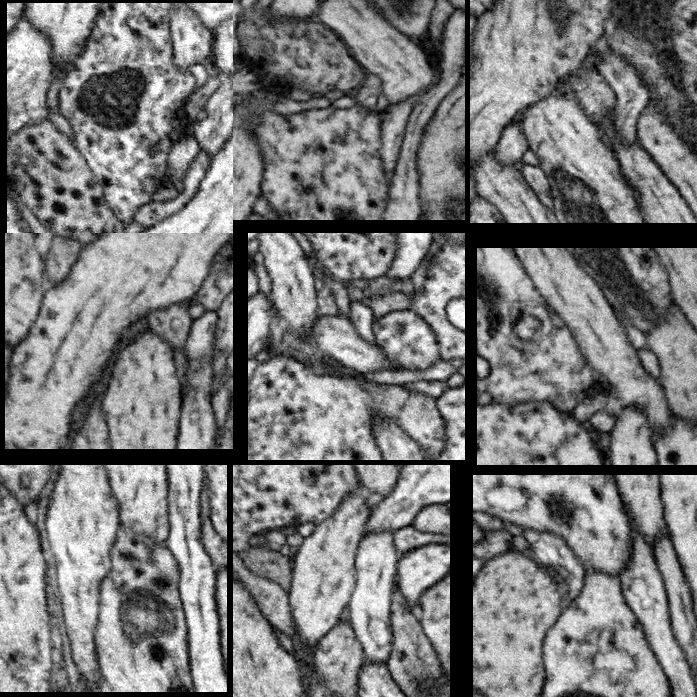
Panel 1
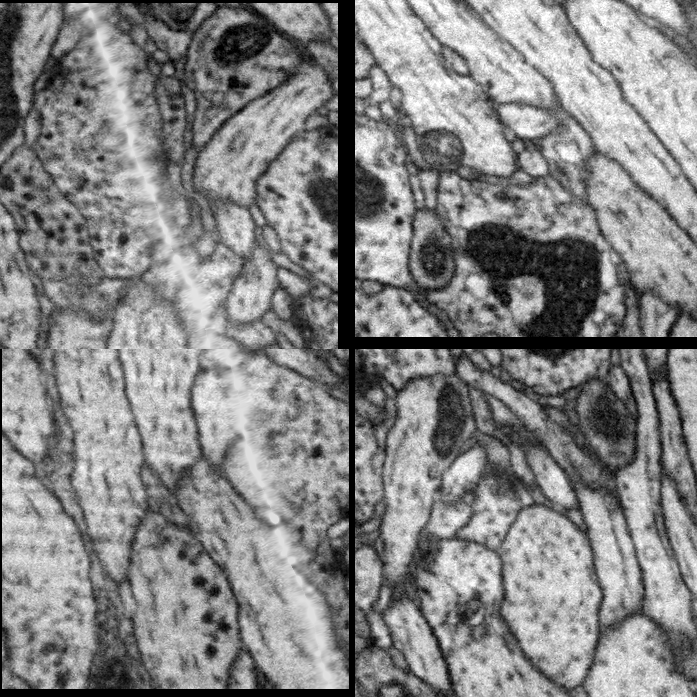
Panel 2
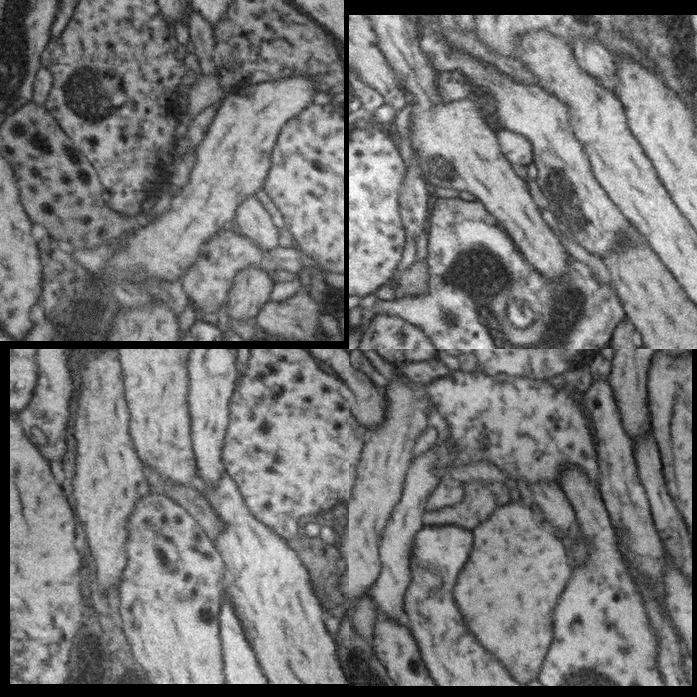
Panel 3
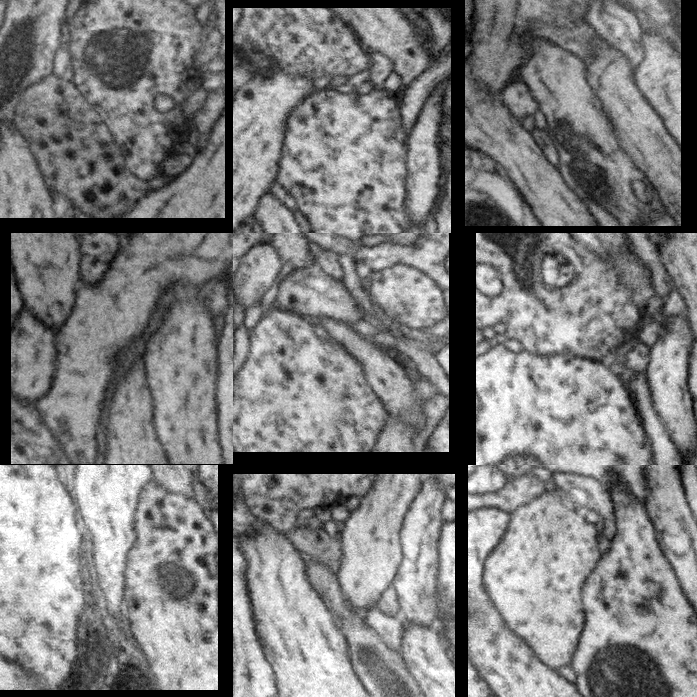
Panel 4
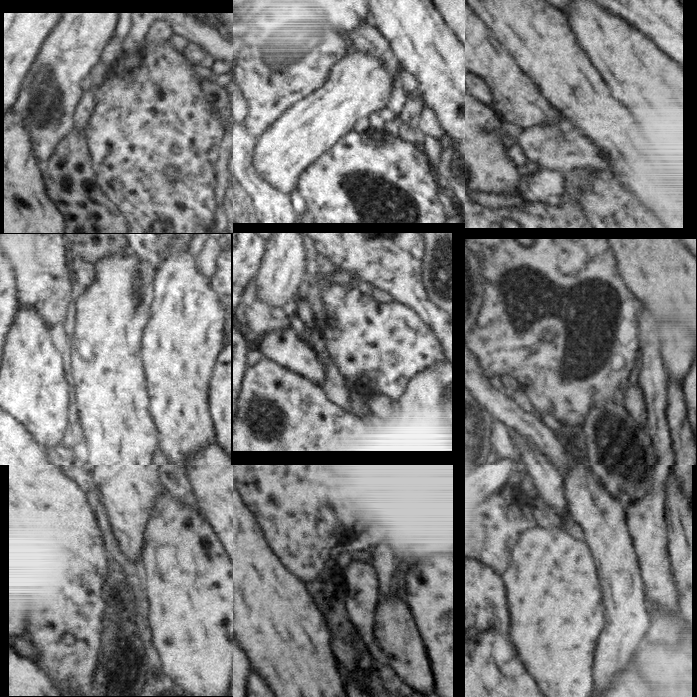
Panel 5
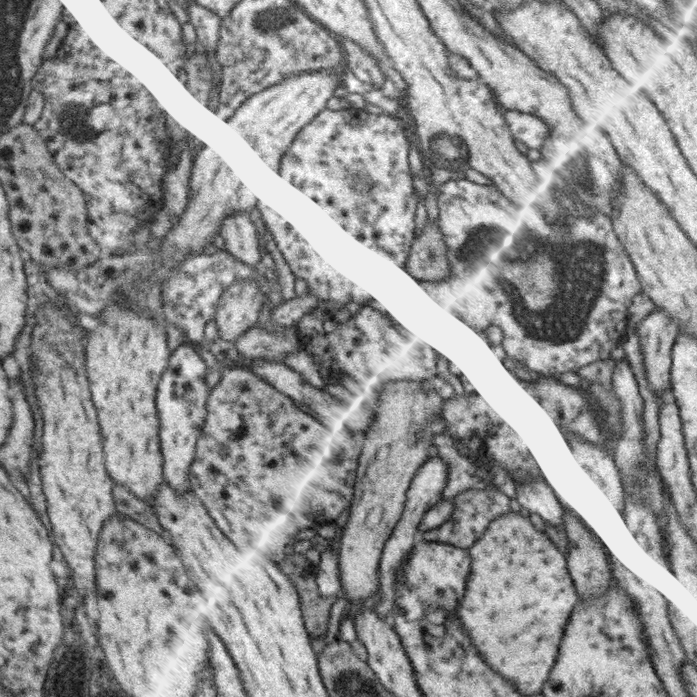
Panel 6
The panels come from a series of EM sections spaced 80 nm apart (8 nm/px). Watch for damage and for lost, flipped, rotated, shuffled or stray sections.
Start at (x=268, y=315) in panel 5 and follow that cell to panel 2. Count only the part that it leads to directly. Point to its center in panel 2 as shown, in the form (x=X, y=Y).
(x=255, y=336)

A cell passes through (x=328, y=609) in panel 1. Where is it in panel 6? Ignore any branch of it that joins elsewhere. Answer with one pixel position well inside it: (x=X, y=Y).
(x=397, y=446)

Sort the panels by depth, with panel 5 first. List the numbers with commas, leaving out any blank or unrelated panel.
5, 2, 6, 3, 4, 1

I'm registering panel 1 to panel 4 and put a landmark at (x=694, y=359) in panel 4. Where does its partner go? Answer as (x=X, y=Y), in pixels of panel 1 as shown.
(x=662, y=419)

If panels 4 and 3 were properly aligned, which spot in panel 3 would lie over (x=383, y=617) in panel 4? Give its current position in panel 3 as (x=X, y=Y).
(x=360, y=624)

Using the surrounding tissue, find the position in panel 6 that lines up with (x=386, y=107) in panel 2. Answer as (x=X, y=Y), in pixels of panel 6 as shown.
(x=394, y=107)

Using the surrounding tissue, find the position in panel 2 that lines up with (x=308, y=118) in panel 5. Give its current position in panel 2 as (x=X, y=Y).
(x=260, y=120)

